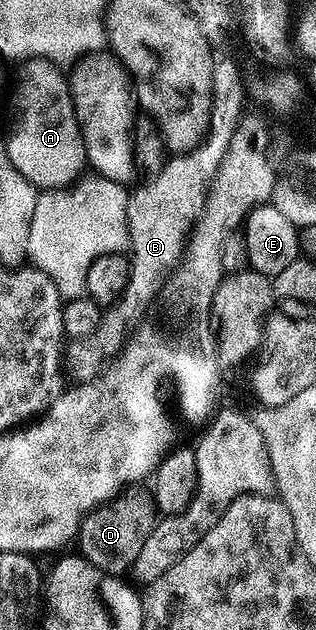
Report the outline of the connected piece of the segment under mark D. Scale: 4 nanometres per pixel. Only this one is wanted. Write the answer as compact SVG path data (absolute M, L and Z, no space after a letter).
M123 490L109 503L95 507L78 526L76 547L82 558L109 575L125 576L125 571L127 574L133 568L136 557L140 557L140 549L144 549L144 541L154 530L156 508L153 498L149 494L137 495L134 491L137 490Z

